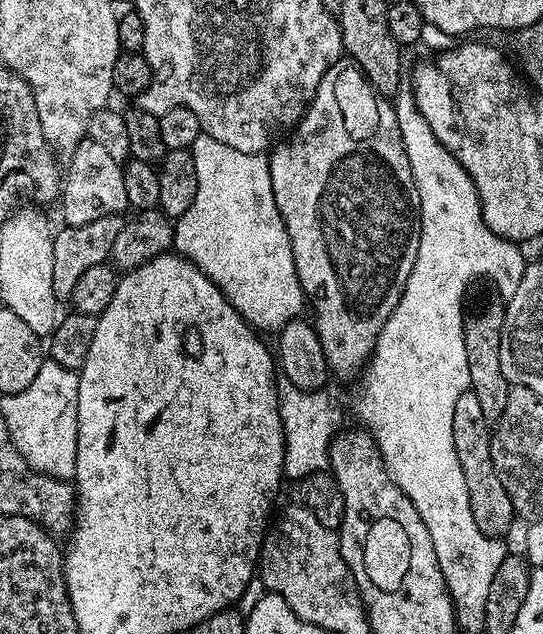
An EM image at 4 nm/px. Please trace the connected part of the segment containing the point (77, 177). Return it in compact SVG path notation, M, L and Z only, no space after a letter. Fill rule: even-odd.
M83 139L77 150L71 153L69 163L71 165L68 168L66 165L65 175L61 180L62 223L66 227L85 226L89 222L97 222L97 218L118 216L128 211L123 164L114 160L98 142Z

